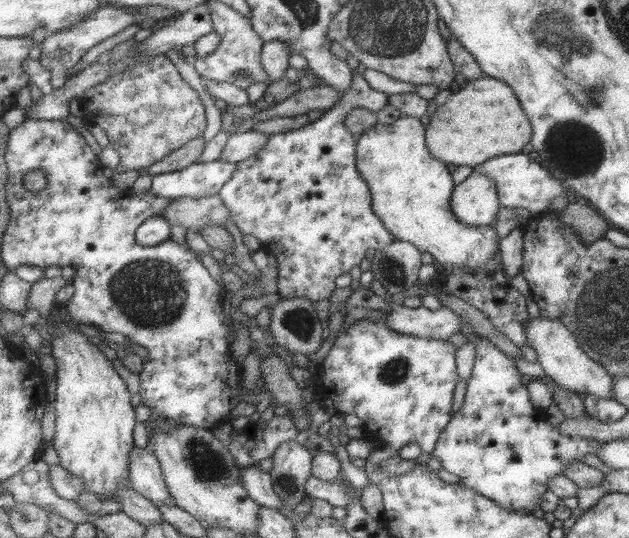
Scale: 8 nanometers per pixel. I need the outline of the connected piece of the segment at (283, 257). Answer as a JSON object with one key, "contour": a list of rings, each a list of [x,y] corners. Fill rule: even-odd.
{"contour":[[[355,69],[352,71],[351,79],[352,84],[350,84],[350,90],[339,96],[340,100],[336,102],[334,107],[324,111],[316,120],[303,124],[300,128],[289,130],[287,133],[271,134],[260,147],[260,150],[257,150],[258,152],[256,152],[256,154],[246,160],[242,160],[242,162],[236,163],[236,172],[228,178],[226,184],[217,192],[220,195],[221,203],[229,210],[229,218],[234,222],[241,234],[254,236],[254,238],[259,240],[261,249],[275,256],[277,260],[277,293],[280,297],[308,298],[308,300],[314,302],[328,299],[330,293],[335,289],[334,278],[336,278],[336,276],[348,273],[348,270],[350,270],[352,266],[358,265],[368,250],[382,250],[390,246],[393,240],[395,240],[392,234],[384,228],[380,219],[372,212],[368,187],[366,186],[365,180],[362,180],[360,175],[358,175],[358,171],[356,171],[355,142],[357,137],[351,132],[348,132],[343,125],[343,118],[352,108],[367,109],[375,113],[385,106],[388,98],[384,93],[370,88],[364,81],[364,77],[358,74]]]}

